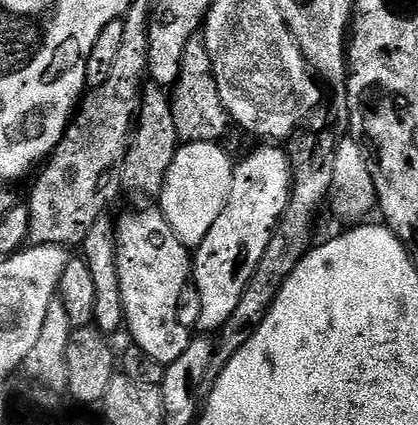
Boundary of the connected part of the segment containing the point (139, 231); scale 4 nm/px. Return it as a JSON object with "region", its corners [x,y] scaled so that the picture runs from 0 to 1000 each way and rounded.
{"region":[[[376,485],[349,487],[342,496],[311,496],[289,518],[280,518],[282,536],[282,640],[287,642],[287,680],[292,682],[292,722],[301,732],[299,767],[311,769],[318,814],[333,816],[344,833],[400,859],[421,849],[440,821],[450,821],[459,781],[435,762],[435,741],[426,720],[435,713],[435,692],[445,685],[445,666],[459,656],[457,593],[421,558],[411,529],[392,511]]]}

